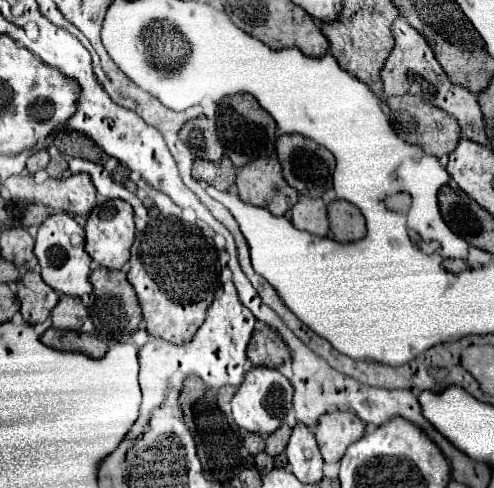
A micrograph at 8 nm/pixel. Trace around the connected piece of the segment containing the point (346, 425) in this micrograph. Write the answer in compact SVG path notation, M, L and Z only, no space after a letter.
M352 411L326 413L316 427L316 441L326 463L338 463L346 449L364 435L366 425Z

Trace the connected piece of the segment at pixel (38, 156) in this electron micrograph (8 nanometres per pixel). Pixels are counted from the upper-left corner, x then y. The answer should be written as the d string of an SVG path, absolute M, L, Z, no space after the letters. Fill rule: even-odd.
M42 149L42 151L34 153L34 155L26 161L26 171L28 171L28 173L36 173L36 171L40 171L40 169L46 169L48 161L50 161L48 151L44 151L44 149Z

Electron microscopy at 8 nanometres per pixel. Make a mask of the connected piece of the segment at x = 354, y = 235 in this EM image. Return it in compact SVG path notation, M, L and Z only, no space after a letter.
M332 201L328 205L330 237L340 243L360 241L366 235L366 225L362 213L346 201Z

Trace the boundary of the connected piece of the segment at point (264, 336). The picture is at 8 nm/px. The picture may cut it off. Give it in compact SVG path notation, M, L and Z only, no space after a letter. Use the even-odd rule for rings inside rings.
M264 327L262 331L252 333L250 345L248 345L248 359L254 365L276 369L282 363L290 361L290 349L274 329Z

